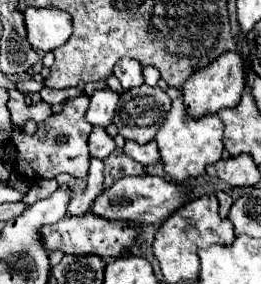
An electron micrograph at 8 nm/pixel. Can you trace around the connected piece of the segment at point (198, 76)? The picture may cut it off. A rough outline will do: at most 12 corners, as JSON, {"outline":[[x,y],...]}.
{"outline":[[235,51],[195,71],[183,85],[193,119],[235,107],[245,91]]}

